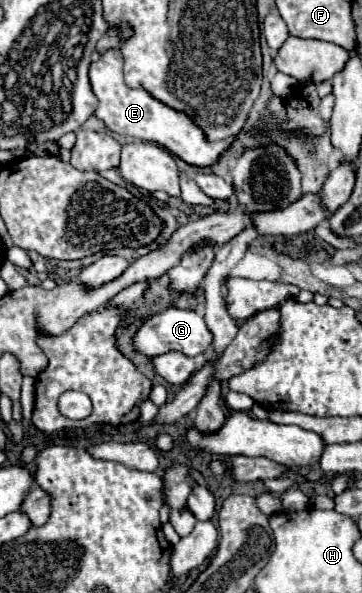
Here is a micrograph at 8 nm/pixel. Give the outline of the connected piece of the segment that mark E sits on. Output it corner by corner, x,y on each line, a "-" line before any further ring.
117,49
105,51
99,57
99,61
93,61
89,67
91,89
93,89
95,97
99,99
95,117
101,119
109,131
119,133
119,135
131,135
131,137
137,137
141,141
157,143
157,145
169,149
173,155
187,161
189,165
199,165
199,167
213,165
217,161
217,157
221,155
221,151
231,145
233,139
209,143
205,139
203,131
185,113
169,109
161,101
153,99
147,91
129,89
123,83
121,73
123,73
123,59
121,59
121,51
117,51

